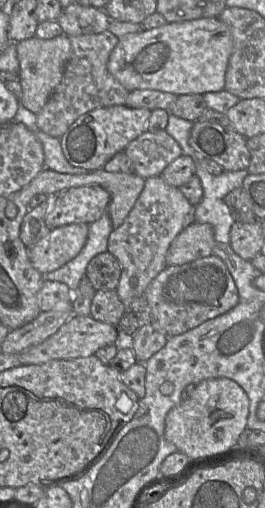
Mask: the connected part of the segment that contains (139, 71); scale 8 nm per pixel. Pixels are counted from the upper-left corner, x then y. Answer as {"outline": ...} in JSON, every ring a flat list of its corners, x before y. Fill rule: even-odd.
{"outline":[[218,17,166,23,160,27,119,38,108,61,108,71,129,91,151,89,183,94,222,91,233,39]]}

